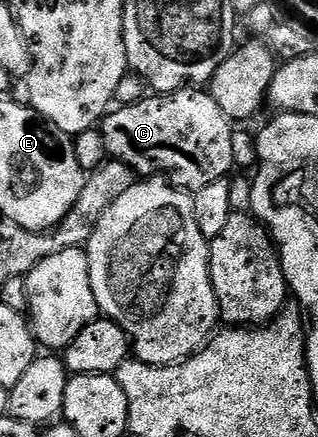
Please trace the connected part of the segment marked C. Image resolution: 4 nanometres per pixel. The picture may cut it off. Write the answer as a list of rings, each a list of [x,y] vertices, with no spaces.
[[[183,89],[181,91],[171,91],[169,93],[154,93],[149,96],[151,99],[142,99],[139,103],[130,103],[127,107],[122,107],[111,110],[109,114],[103,118],[100,124],[102,139],[106,143],[107,152],[113,158],[120,160],[122,163],[127,163],[133,169],[135,176],[138,177],[164,177],[166,182],[171,183],[174,187],[180,187],[183,191],[191,193],[204,189],[204,185],[212,185],[212,181],[220,181],[227,178],[231,173],[230,170],[234,167],[234,131],[232,120],[221,111],[220,105],[216,103],[206,89]]]

